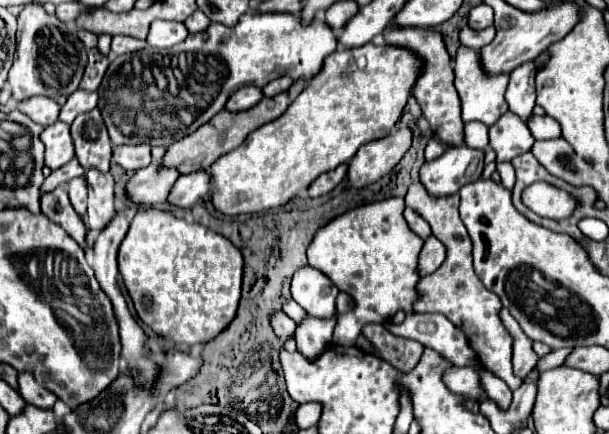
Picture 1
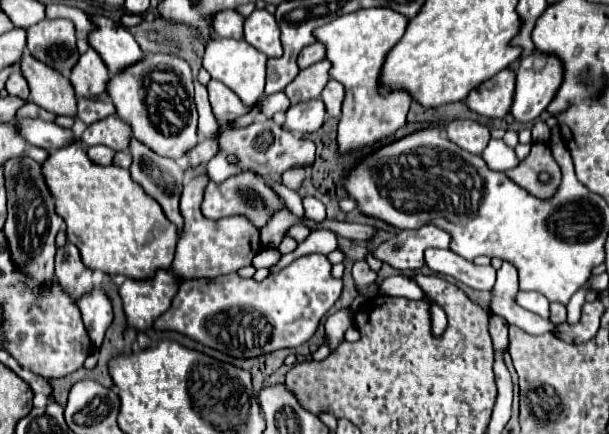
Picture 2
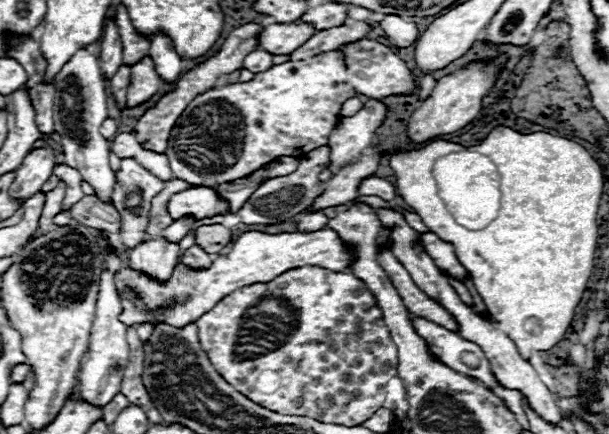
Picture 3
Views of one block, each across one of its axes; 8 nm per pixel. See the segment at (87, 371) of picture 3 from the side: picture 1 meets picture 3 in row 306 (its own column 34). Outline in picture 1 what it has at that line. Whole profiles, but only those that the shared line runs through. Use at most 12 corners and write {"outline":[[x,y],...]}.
{"outline":[[32,96],[16,108],[36,124],[58,120],[60,106],[48,96]]}

